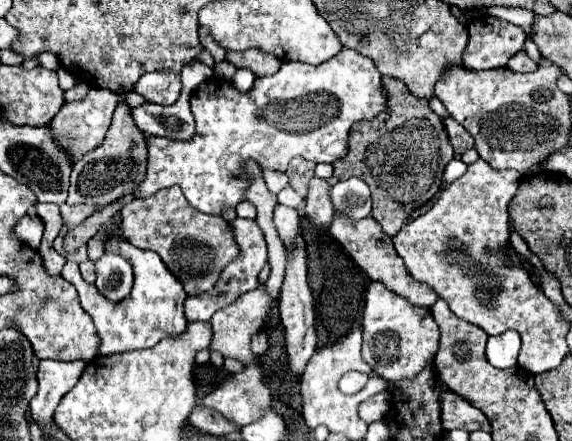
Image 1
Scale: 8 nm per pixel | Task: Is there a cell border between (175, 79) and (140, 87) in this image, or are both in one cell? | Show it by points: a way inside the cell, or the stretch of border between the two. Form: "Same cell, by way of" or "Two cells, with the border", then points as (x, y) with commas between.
Same cell, by way of (173, 78)

